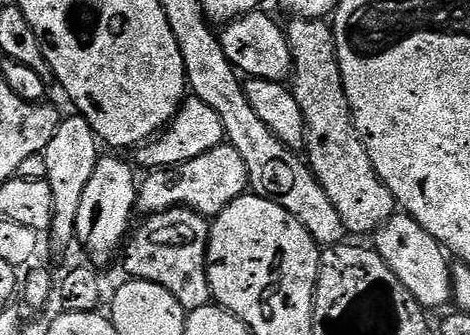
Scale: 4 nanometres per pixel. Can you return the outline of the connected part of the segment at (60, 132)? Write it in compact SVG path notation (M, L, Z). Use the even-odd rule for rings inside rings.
M80 115L66 116L57 127L55 137L48 143L44 150L47 161L47 177L52 189L53 219L49 230L54 243L63 247L73 243L76 236L79 202L82 201L87 182L94 173L95 165L101 157L101 149L97 135L91 125Z

